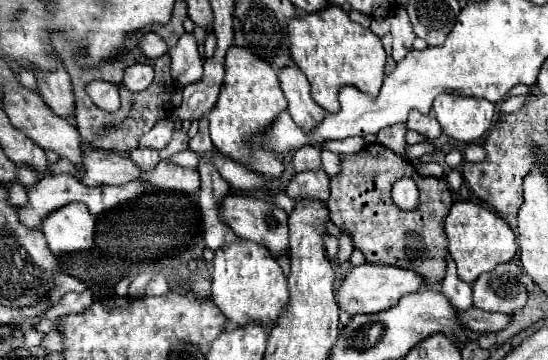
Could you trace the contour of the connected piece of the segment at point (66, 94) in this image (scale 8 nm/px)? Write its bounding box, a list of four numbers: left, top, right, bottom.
[35,60,75,118]

